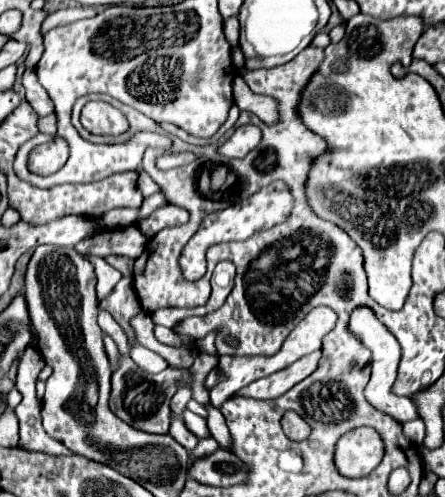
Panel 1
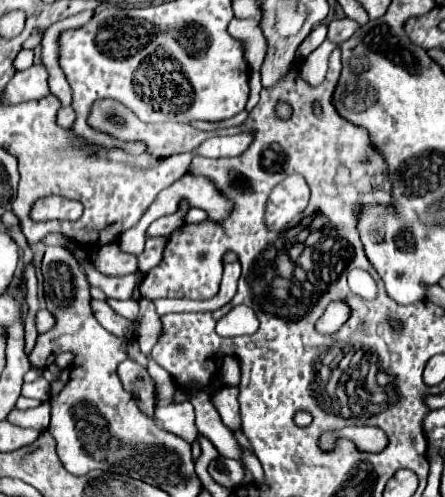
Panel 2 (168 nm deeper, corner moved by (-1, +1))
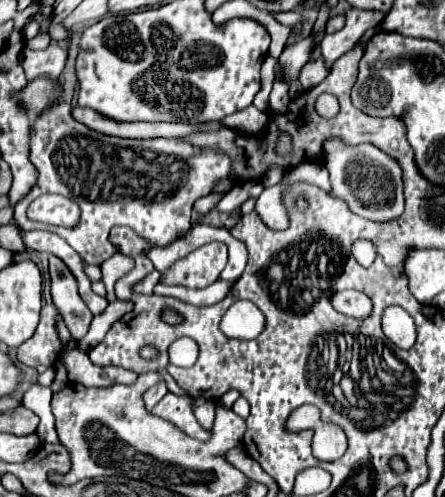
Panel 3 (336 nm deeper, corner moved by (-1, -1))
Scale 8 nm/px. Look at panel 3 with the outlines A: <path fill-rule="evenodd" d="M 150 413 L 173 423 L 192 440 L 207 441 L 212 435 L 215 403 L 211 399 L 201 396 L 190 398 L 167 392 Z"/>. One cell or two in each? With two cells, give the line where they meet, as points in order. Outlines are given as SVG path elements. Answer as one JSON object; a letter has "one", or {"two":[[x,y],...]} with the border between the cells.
{"A":{"two":[[192,398],[190,407],[196,420],[204,428],[211,430]]}}

